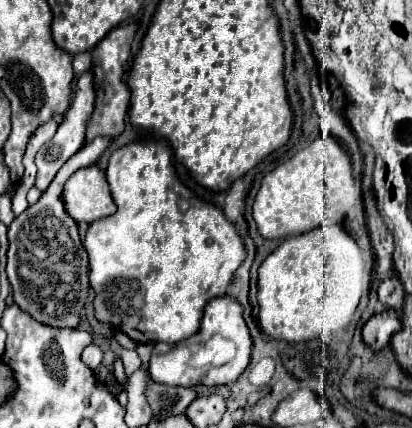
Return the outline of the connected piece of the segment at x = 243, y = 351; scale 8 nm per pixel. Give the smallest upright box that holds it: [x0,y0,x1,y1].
[150,296,252,386]

